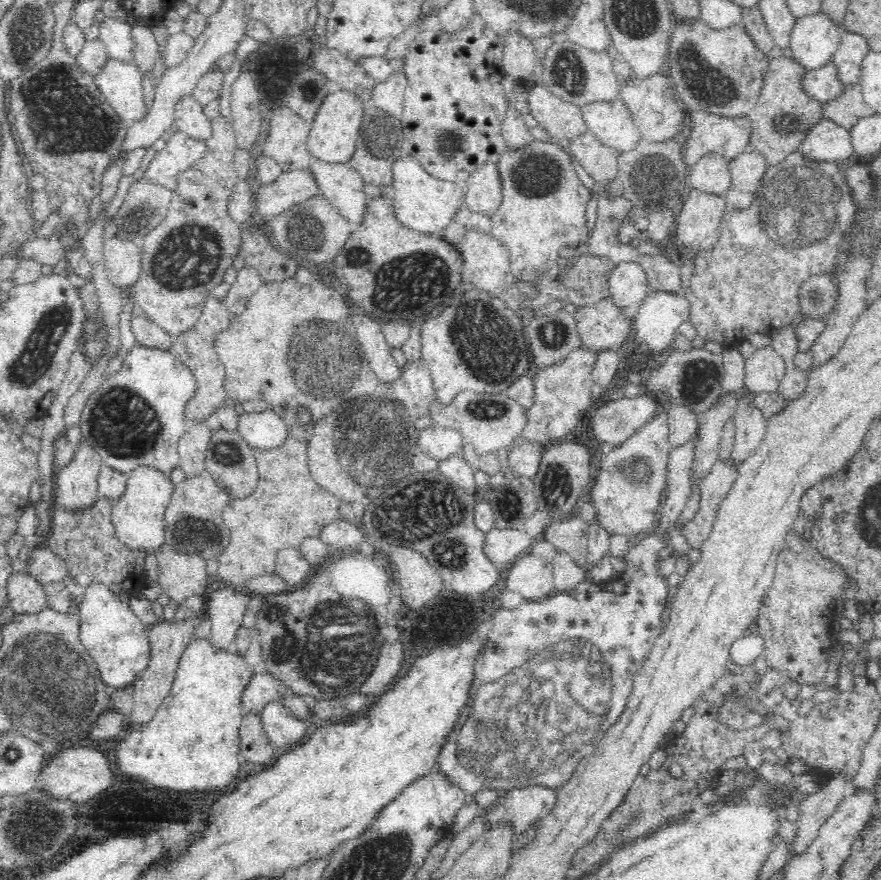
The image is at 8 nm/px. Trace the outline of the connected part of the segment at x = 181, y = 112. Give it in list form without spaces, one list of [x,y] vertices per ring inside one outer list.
[[[182,94],[182,98],[176,100],[173,124],[196,140],[205,141],[210,134],[210,120],[200,104],[194,101],[194,96]]]

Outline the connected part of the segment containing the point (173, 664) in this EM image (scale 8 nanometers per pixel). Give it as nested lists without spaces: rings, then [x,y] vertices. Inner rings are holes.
[[[160,619],[150,627],[150,660],[147,667],[141,670],[132,682],[134,684],[133,689],[136,690],[136,694],[134,694],[136,704],[134,704],[134,710],[130,713],[130,720],[126,721],[126,726],[136,726],[136,724],[150,722],[156,710],[158,710],[158,706],[162,704],[162,700],[169,693],[180,660],[179,656],[190,645],[190,640],[194,638],[194,620],[182,620],[182,622],[163,622]],[[182,622],[186,622],[186,626]]]

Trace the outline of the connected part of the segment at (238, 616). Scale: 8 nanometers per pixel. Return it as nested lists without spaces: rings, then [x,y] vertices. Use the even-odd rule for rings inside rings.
[[[220,590],[210,595],[206,604],[208,622],[211,624],[209,632],[210,645],[214,648],[228,648],[243,625],[244,608],[248,596],[242,596],[234,590]]]

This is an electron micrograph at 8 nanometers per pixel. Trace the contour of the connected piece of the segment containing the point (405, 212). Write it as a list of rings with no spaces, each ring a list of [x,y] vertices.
[[[401,152],[395,159],[391,168],[394,190],[391,197],[396,218],[408,228],[418,228],[420,232],[438,232],[442,228],[445,230],[463,202],[464,195],[460,192],[460,188],[458,186],[454,188],[447,181],[433,177],[412,156]]]

